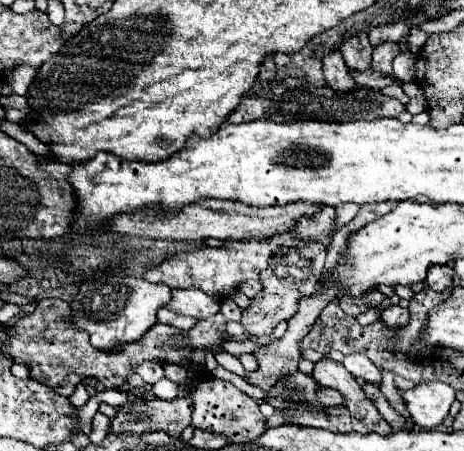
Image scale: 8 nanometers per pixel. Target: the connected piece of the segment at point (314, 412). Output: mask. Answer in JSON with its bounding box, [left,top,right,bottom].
[264,371,352,433]

